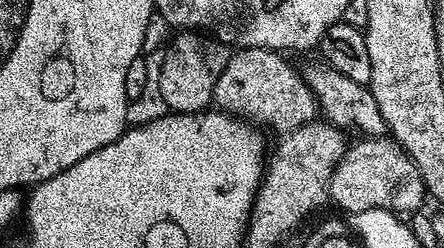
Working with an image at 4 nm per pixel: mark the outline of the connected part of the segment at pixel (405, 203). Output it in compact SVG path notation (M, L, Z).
M365 137L362 138L360 141L361 143L357 143L348 148L346 150L345 156L341 158L339 161L339 165L337 168L333 171L333 176L331 177L331 181L329 182L329 199L332 200L332 202L337 202L339 206L342 207L343 210L347 211L346 213L354 213L356 211L361 210L373 210L373 209L379 209L379 210L387 210L392 211L394 213L403 213L401 211L407 211L406 213L413 213L418 210L422 205L420 205L421 202L426 202L427 199L427 192L425 190L425 183L421 179L421 174L419 173L419 169L415 164L413 164L413 159L408 155L408 153L405 152L404 148L400 147L397 142L391 137Z

